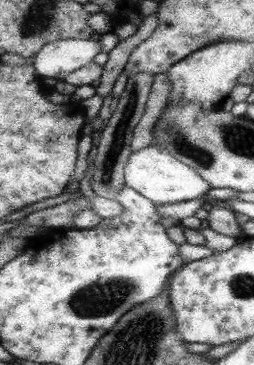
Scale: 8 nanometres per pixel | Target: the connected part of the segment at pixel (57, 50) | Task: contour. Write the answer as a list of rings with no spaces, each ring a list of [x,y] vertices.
[[[62,39],[46,45],[42,52],[34,58],[34,65],[40,77],[61,78],[65,81],[69,74],[86,68],[103,52],[103,42],[92,39]]]

